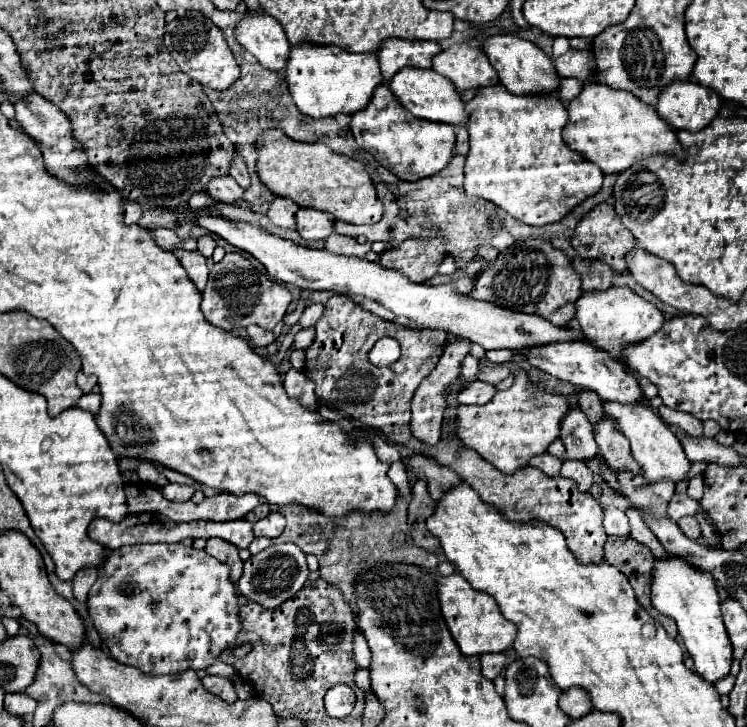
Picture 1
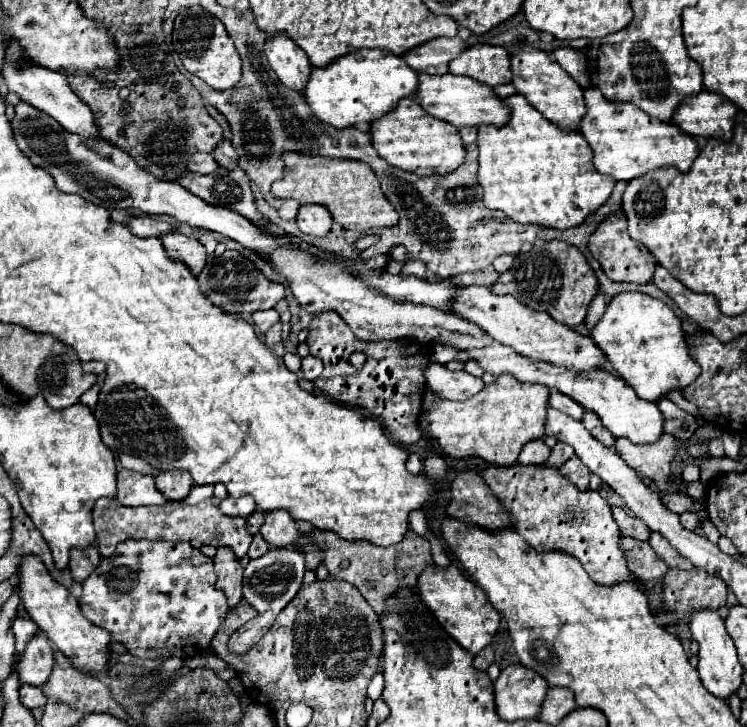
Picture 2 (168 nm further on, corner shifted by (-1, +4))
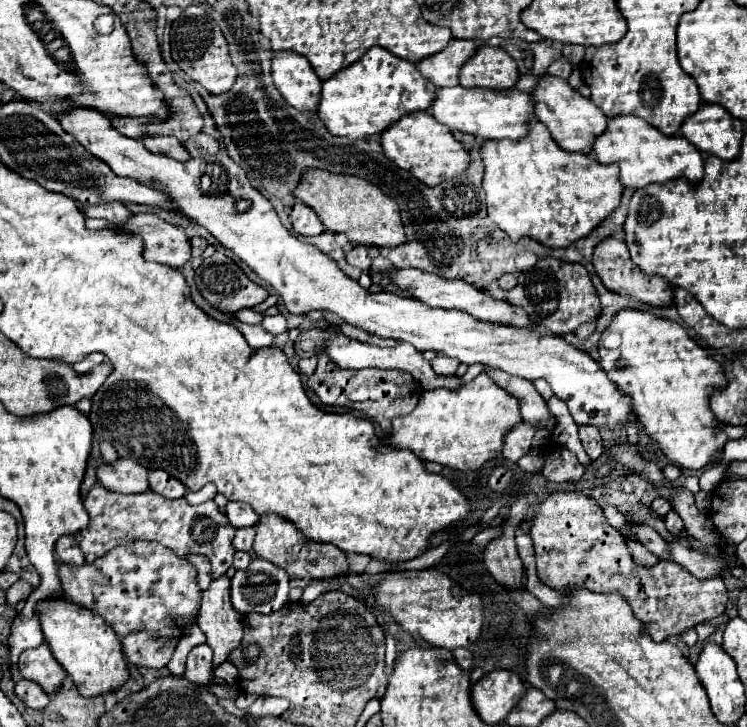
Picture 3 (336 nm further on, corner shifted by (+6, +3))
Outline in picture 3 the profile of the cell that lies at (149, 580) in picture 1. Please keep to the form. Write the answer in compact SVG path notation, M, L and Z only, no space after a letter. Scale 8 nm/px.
M145 541L117 547L95 563L85 563L81 567L59 563L65 599L99 613L119 637L137 631L185 635L191 625L191 613L201 601L195 577L197 571L191 563L181 561L163 545L149 545Z

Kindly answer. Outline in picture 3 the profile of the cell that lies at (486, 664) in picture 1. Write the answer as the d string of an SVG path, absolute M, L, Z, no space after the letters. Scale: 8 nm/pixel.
M455 649L453 651L453 657L455 657L455 663L461 667L461 669L465 669L465 671L469 671L471 669L471 665L473 665L473 655L471 655L471 651L469 649Z

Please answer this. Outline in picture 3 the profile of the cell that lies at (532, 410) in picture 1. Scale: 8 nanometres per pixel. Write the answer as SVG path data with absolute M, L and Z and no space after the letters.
M481 373L473 383L461 385L461 389L451 391L439 387L425 391L409 415L393 419L393 429L385 445L393 449L411 449L423 461L471 471L501 455L503 437L517 421L521 421L517 399L489 381L489 375Z

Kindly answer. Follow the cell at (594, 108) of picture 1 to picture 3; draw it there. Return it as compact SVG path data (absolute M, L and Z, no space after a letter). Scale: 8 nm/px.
M633 115L617 117L617 121L609 119L607 131L597 137L593 153L601 165L617 163L621 169L621 183L633 189L671 179L687 179L695 185L703 179L703 153L693 147L693 143L689 143L685 137L665 137L663 133L657 133L653 125Z

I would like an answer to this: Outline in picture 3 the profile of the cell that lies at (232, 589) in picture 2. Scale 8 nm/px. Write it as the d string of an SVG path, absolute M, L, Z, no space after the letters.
M219 577L211 581L209 589L203 591L201 609L197 615L197 625L207 635L207 645L213 649L213 665L227 661L233 649L241 645L243 639L243 617L233 613L229 601L229 579Z

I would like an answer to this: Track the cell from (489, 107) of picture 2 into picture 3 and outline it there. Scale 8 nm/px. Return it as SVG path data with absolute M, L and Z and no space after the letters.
M457 85L437 91L431 115L449 129L459 129L481 139L521 139L529 133L529 123L535 119L535 107L531 93L523 93L519 89L465 89Z

